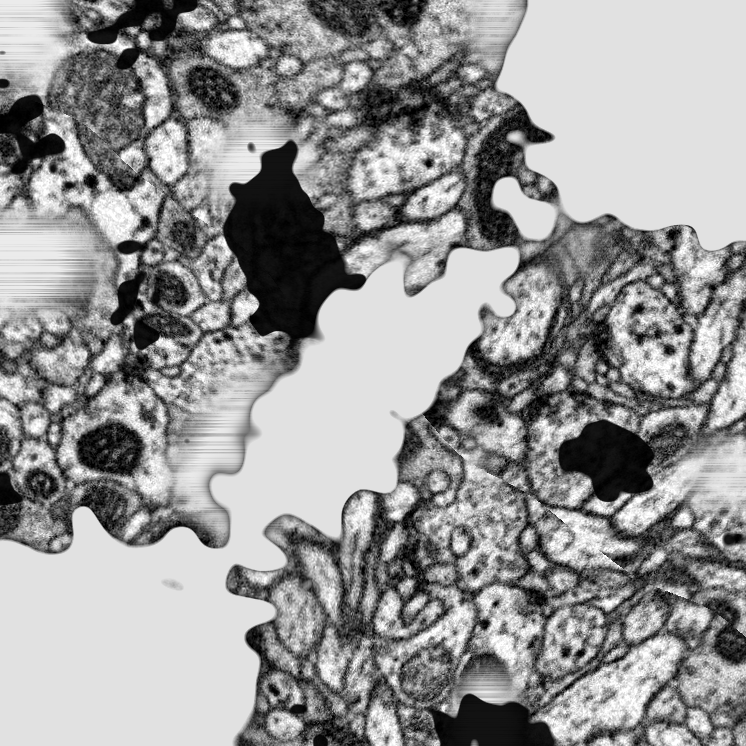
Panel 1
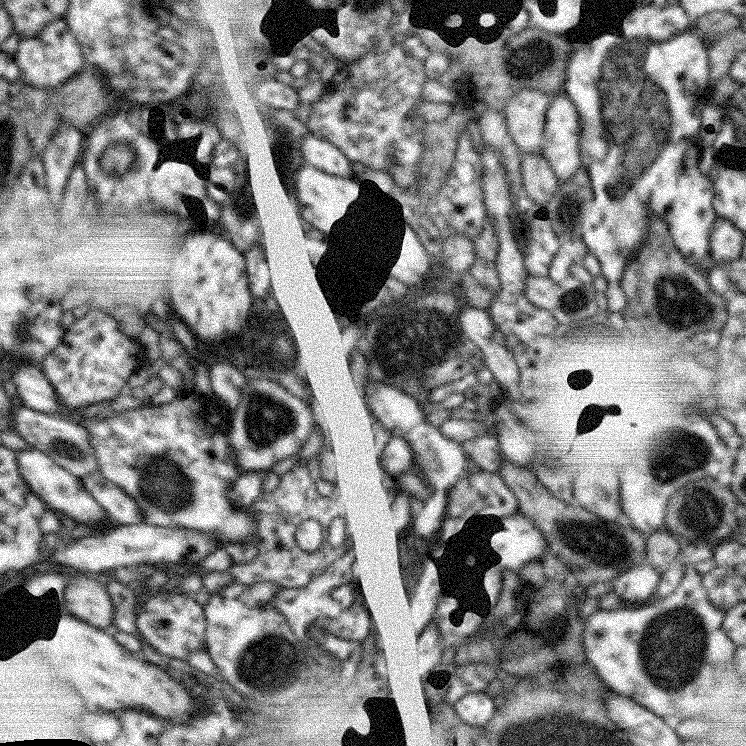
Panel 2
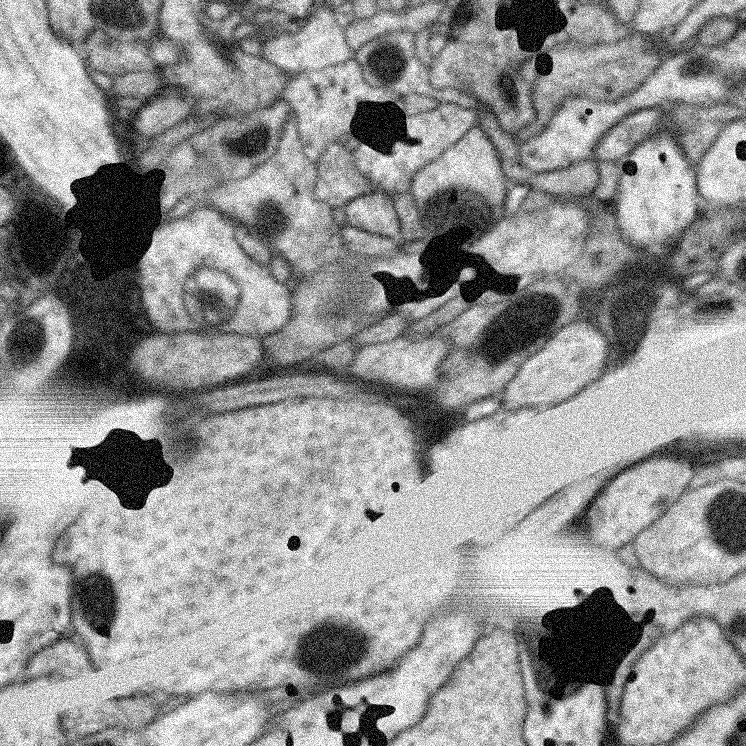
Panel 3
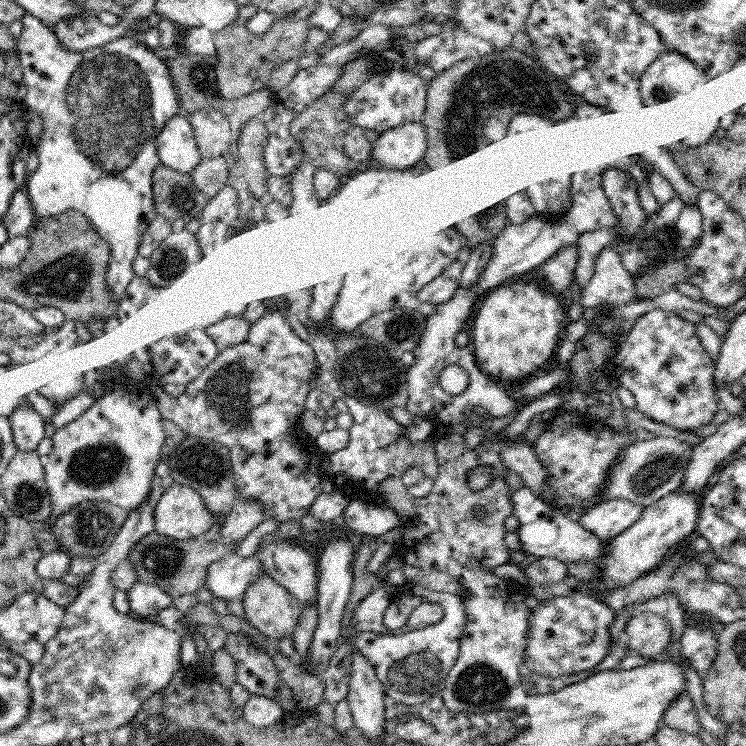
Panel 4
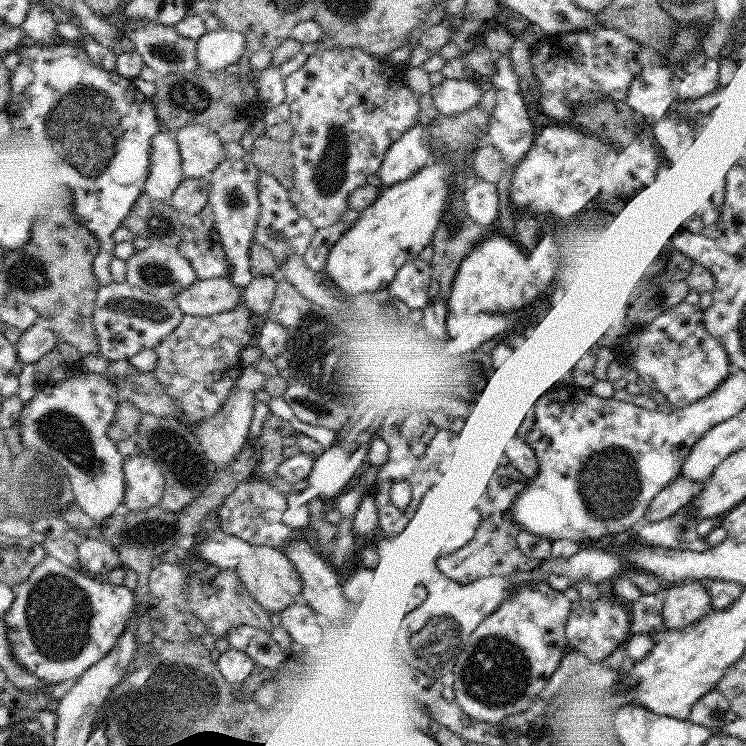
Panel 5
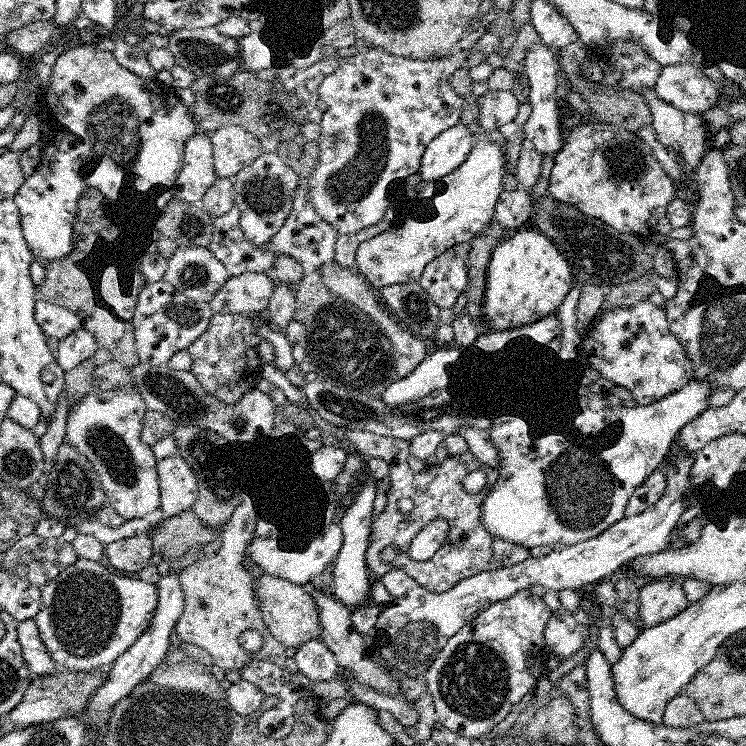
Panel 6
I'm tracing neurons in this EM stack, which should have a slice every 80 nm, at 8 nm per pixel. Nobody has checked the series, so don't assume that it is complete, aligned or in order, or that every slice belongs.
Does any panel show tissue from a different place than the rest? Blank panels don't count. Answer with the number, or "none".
3

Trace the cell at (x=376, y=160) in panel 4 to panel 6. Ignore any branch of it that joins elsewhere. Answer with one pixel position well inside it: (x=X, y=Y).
(x=448, y=152)

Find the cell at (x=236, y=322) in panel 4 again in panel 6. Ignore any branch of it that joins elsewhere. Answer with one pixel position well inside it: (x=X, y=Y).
(x=250, y=293)

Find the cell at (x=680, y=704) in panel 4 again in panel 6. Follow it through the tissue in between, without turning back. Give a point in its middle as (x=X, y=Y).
(x=681, y=712)

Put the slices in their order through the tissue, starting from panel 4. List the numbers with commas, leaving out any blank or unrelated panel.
4, 1, 2, 5, 6

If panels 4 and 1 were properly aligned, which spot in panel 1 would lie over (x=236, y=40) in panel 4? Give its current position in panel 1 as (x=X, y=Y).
(x=256, y=81)

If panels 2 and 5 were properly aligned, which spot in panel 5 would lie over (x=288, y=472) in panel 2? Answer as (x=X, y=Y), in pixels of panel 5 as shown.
(x=456, y=430)

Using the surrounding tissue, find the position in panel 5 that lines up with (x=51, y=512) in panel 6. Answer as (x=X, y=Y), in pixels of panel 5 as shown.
(x=17, y=510)

